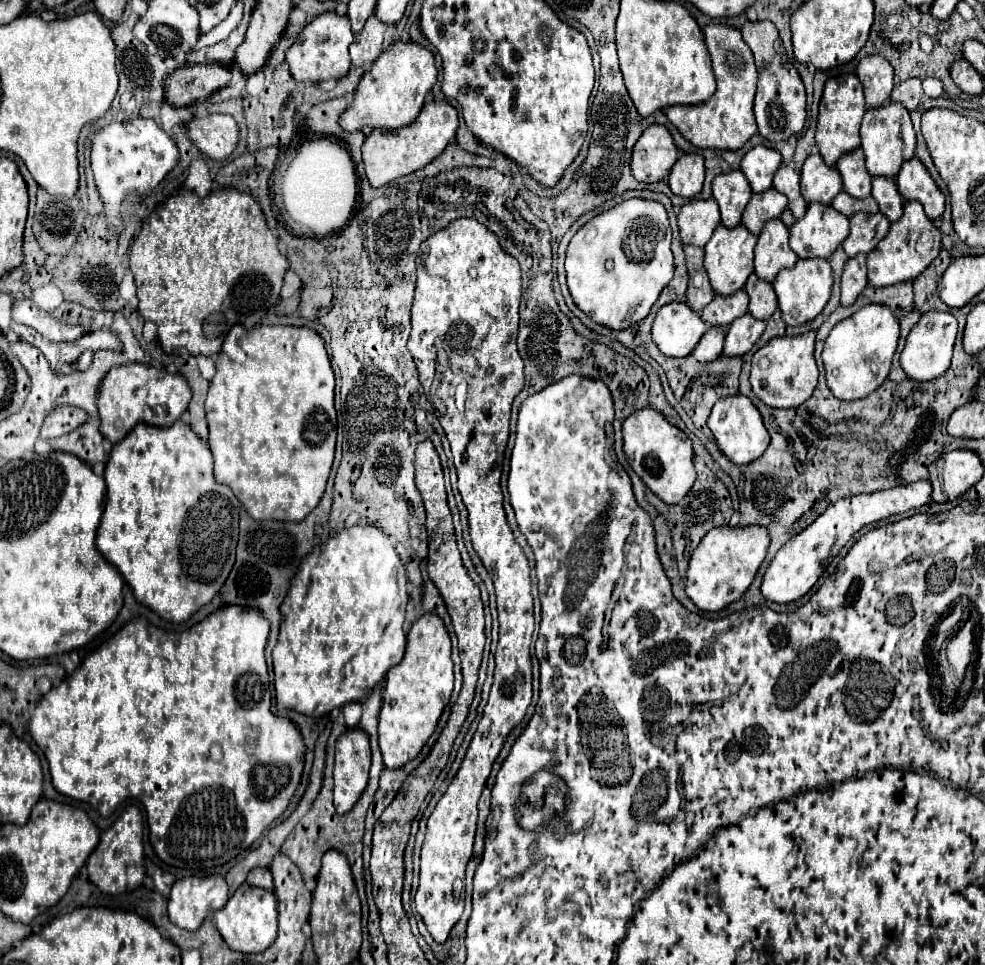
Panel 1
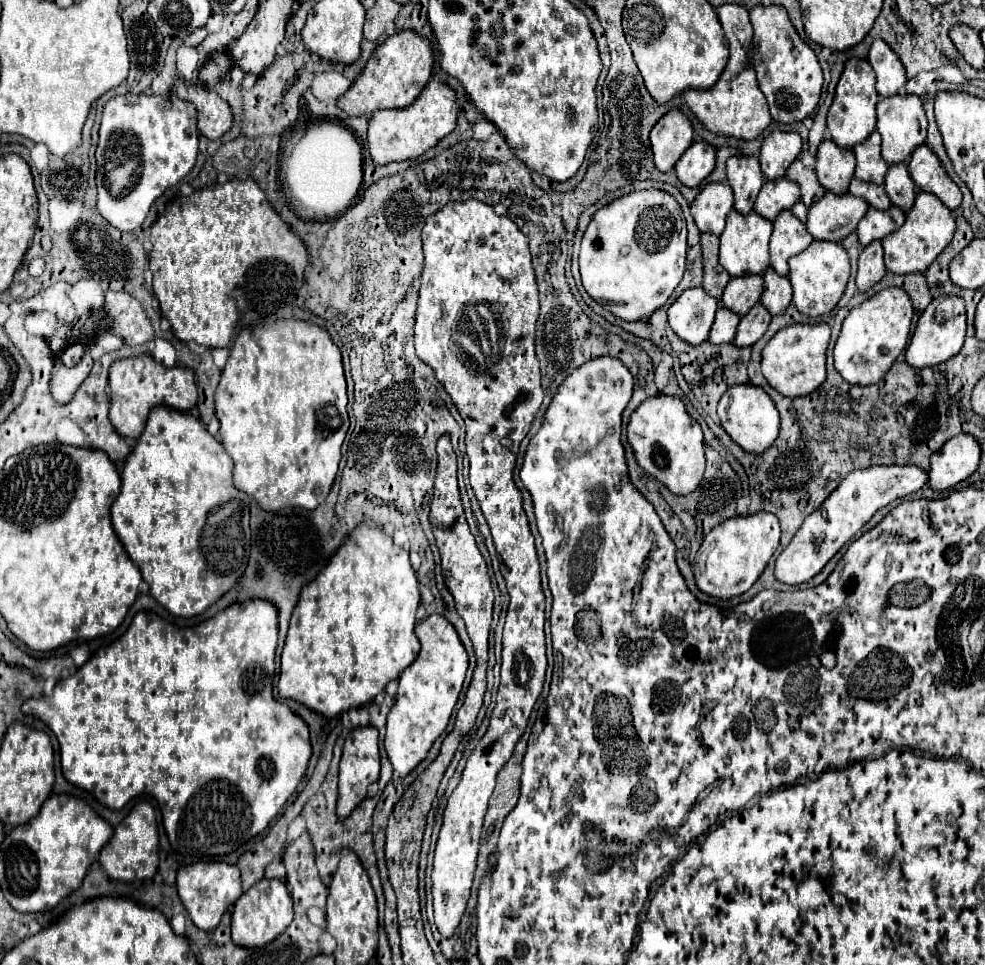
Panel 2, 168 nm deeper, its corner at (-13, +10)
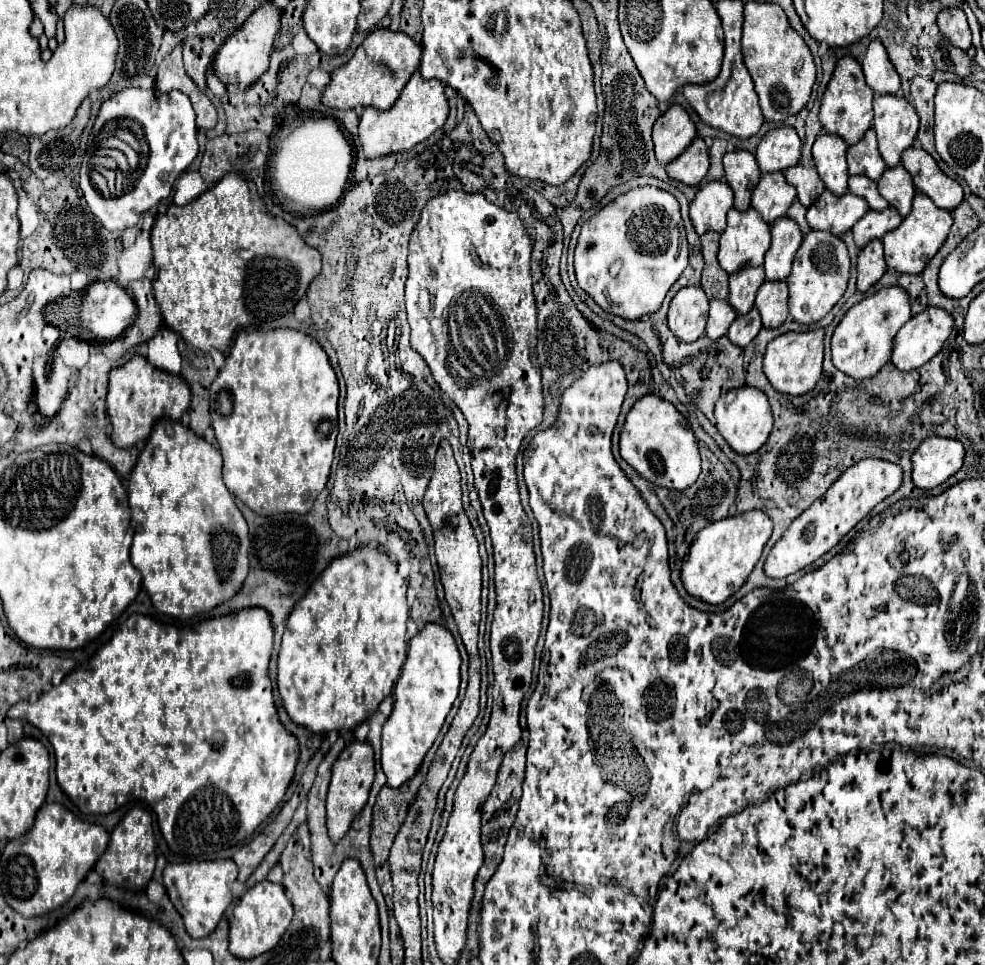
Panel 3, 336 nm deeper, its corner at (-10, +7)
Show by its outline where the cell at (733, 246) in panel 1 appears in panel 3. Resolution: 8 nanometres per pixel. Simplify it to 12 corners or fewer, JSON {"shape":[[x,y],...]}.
{"shape":[[732,209],[720,237],[726,273],[764,263],[770,225]]}

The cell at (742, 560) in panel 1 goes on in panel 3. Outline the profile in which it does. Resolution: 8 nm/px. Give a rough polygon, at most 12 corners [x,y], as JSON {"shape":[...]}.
{"shape":[[764,511],[706,525],[682,561],[684,589],[724,603],[770,535]]}

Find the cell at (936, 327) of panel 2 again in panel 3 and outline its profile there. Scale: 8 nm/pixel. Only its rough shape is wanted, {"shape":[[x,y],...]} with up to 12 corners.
{"shape":[[926,307],[898,331],[892,363],[928,363],[952,331],[952,315]]}

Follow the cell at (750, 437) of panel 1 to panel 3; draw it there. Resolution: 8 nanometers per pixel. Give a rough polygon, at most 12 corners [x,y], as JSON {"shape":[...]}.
{"shape":[[754,387],[726,391],[714,409],[728,445],[748,455],[772,431],[772,409]]}

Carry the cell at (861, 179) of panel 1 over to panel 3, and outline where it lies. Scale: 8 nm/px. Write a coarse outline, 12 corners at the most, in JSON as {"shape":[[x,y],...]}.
{"shape":[[876,133],[848,147],[850,175],[878,181],[886,163]]}

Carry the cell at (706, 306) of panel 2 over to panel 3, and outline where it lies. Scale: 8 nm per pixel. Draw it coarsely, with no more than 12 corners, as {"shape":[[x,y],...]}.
{"shape":[[700,287],[676,293],[668,325],[690,343],[704,333],[708,297]]}

